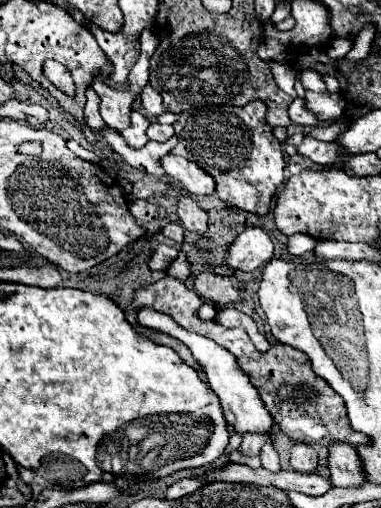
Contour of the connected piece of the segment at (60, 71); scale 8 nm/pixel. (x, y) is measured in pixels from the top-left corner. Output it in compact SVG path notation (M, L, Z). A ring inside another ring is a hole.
M48 60L44 64L44 72L46 72L48 80L52 84L56 84L60 90L64 90L66 94L74 94L74 84L72 84L72 78L70 78L70 72L60 62Z

